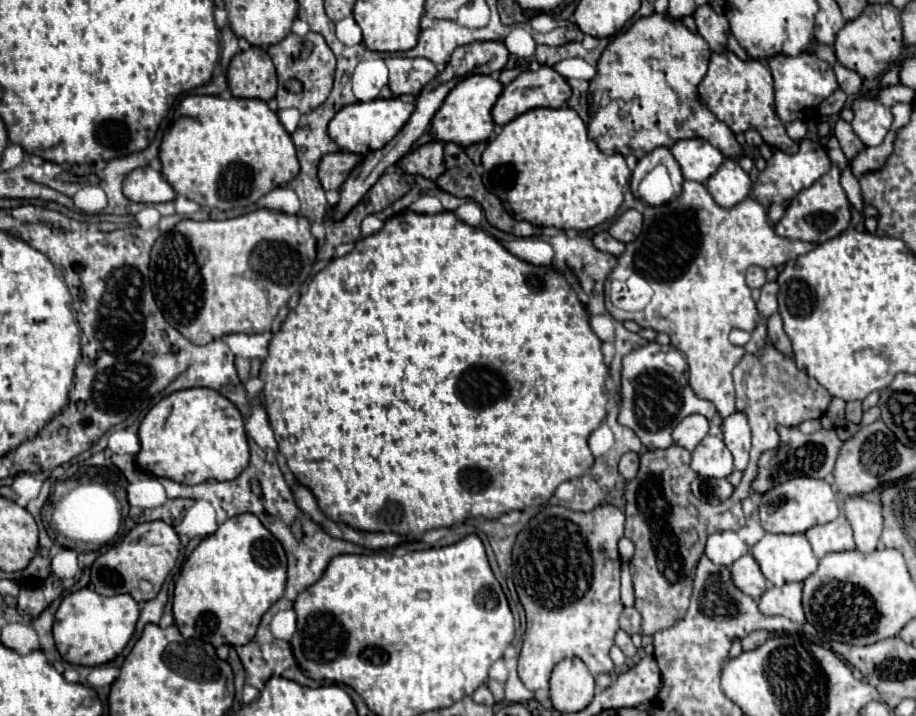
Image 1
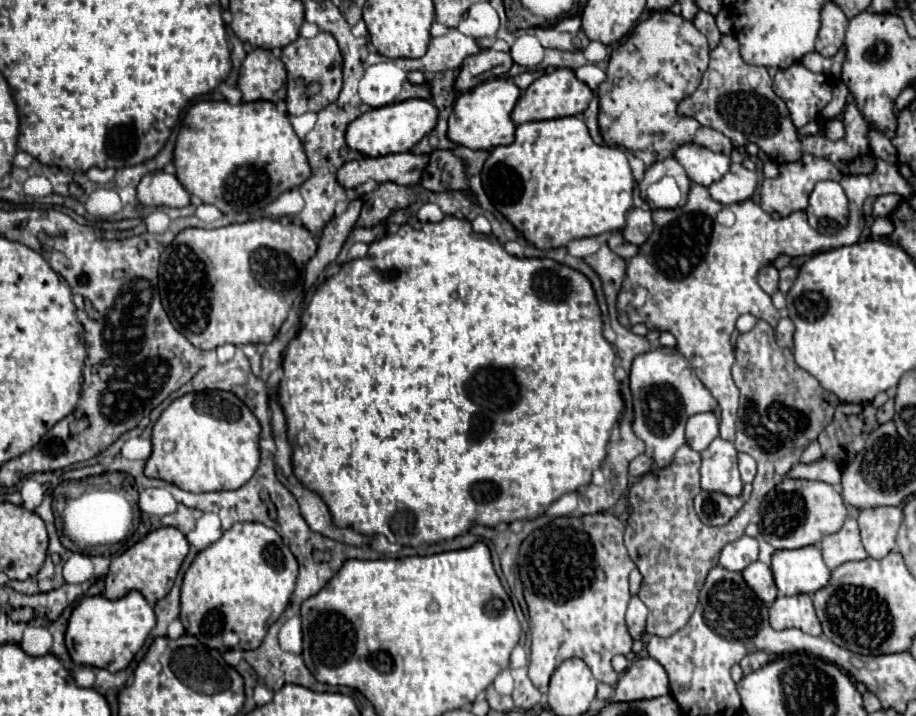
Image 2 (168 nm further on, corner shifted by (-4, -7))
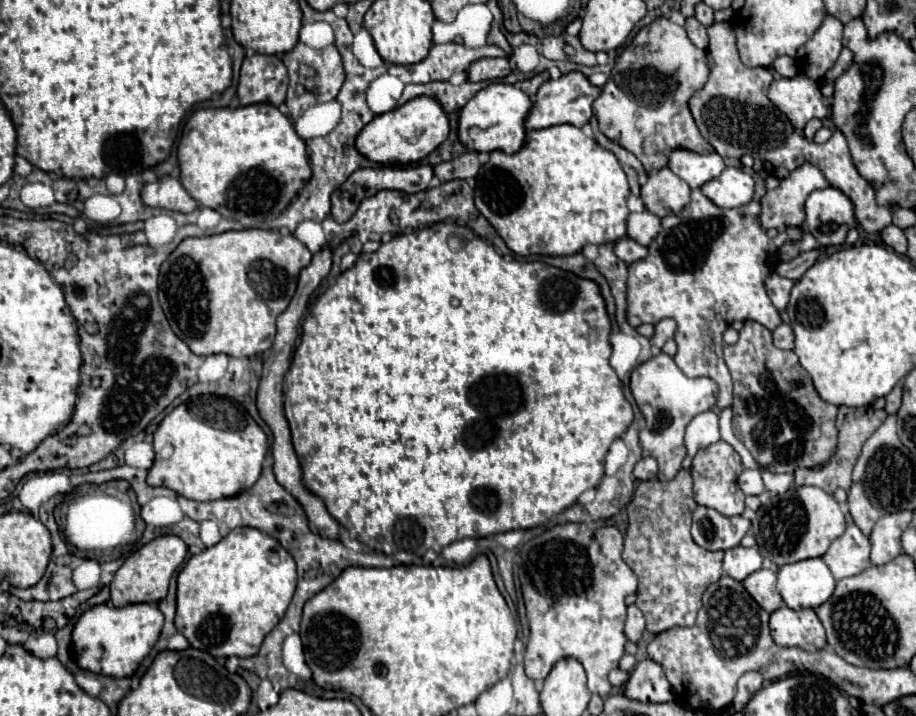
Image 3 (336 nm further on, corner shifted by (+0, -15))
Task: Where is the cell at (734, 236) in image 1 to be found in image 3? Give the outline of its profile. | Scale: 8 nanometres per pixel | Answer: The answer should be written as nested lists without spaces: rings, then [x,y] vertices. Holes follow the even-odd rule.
[[[700,188],[692,190],[692,200],[690,200],[690,204],[688,204],[686,208],[682,208],[680,214],[670,214],[670,216],[662,218],[660,234],[658,234],[656,240],[648,246],[650,254],[648,254],[646,260],[652,262],[652,264],[658,268],[656,280],[640,282],[640,284],[638,284],[638,278],[632,274],[632,266],[630,266],[630,274],[628,274],[628,320],[630,320],[630,324],[632,324],[632,326],[640,326],[640,324],[644,324],[644,322],[656,324],[656,322],[660,322],[662,318],[672,318],[672,320],[676,320],[678,330],[676,330],[674,340],[676,340],[676,344],[678,344],[678,352],[676,352],[674,360],[676,360],[678,368],[680,368],[686,376],[690,376],[690,378],[696,378],[696,376],[710,376],[710,378],[714,378],[714,380],[718,382],[718,386],[720,386],[720,392],[718,392],[718,408],[730,406],[730,404],[732,404],[732,380],[730,380],[730,372],[728,372],[728,368],[726,368],[726,362],[724,362],[724,358],[722,358],[722,348],[724,348],[722,334],[724,334],[724,330],[726,330],[734,320],[756,320],[756,322],[760,322],[762,326],[766,326],[768,330],[774,330],[778,324],[782,324],[782,318],[780,318],[778,310],[772,306],[772,302],[770,302],[766,290],[762,290],[762,286],[764,286],[764,278],[762,278],[762,276],[766,276],[768,272],[774,270],[776,250],[778,250],[784,242],[788,242],[788,240],[798,240],[800,236],[802,236],[802,228],[788,228],[786,232],[780,232],[776,238],[768,238],[768,234],[766,234],[766,232],[762,230],[762,226],[760,226],[760,202],[756,202],[756,200],[752,200],[750,204],[744,204],[742,208],[728,208],[728,210],[724,210],[724,208],[718,208],[710,198],[706,198]]]

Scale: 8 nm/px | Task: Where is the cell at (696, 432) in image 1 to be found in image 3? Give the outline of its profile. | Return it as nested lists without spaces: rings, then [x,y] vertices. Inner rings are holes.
[[[708,410],[692,418],[692,422],[686,426],[686,450],[690,460],[698,450],[714,444],[720,440],[720,430],[718,430],[718,414]]]

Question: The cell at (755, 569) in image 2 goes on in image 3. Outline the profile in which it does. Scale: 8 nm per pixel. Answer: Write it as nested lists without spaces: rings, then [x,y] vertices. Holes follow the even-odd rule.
[[[762,556],[762,568],[754,574],[750,574],[746,580],[744,580],[744,588],[748,590],[748,594],[766,610],[766,612],[774,612],[782,606],[782,596],[776,588],[777,571],[778,570],[766,570],[764,566],[764,560]]]

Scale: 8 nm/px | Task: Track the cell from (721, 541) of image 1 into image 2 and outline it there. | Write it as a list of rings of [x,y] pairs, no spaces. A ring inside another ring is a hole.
[[[742,536],[736,542],[730,542],[722,548],[718,566],[732,570],[732,572],[742,572],[748,564],[752,564],[758,558],[758,542],[756,538]]]

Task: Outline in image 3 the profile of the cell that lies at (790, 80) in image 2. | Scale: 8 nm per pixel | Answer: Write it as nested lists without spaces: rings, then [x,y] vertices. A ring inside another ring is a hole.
[[[800,74],[796,78],[776,78],[770,84],[768,98],[788,116],[792,126],[802,132],[812,118],[824,118],[826,106],[814,80]]]

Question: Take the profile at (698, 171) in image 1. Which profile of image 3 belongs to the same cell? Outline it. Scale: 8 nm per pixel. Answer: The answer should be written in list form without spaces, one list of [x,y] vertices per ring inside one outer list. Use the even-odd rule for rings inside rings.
[[[674,150],[668,162],[670,170],[688,182],[690,188],[700,188],[704,182],[720,176],[724,170],[724,160],[716,154],[696,154],[690,150]]]

